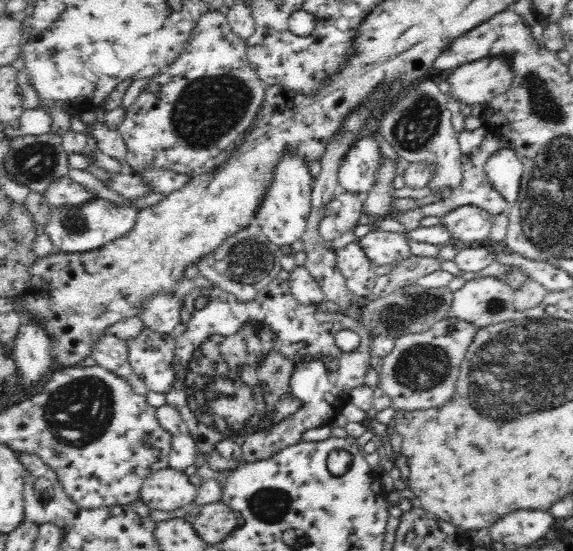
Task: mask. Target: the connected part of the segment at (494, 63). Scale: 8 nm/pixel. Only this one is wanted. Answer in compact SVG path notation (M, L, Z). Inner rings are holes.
M485 58L484 60L462 64L462 66L453 69L449 76L442 76L440 83L446 94L451 98L455 98L467 110L474 105L485 105L496 96L511 89L513 73L511 73L511 67L509 67L509 63L505 59Z

